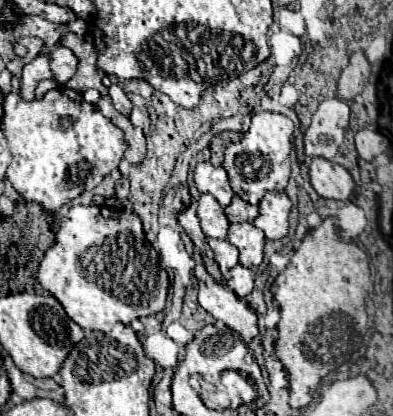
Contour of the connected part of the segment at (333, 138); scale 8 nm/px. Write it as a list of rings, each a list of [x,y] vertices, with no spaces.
[[[327,98],[313,114],[311,126],[305,132],[305,154],[331,160],[343,144],[349,126],[349,104],[341,98]]]

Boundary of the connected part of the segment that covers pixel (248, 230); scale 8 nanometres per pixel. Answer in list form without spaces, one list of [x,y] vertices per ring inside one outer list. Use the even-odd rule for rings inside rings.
[[[239,222],[229,226],[229,242],[239,248],[239,264],[257,270],[257,266],[263,262],[265,234],[251,222]]]

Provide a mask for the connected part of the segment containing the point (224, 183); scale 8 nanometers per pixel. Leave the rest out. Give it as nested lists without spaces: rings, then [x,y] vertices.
[[[201,162],[195,168],[195,186],[199,192],[209,192],[217,198],[221,206],[229,206],[235,192],[229,188],[227,172],[219,166],[215,168],[211,162]]]

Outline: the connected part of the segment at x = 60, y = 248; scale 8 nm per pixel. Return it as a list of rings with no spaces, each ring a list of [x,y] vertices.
[[[71,206],[69,212],[61,218],[61,228],[55,236],[55,244],[45,252],[37,280],[49,290],[65,308],[69,318],[85,330],[109,332],[117,322],[129,324],[135,318],[157,314],[165,308],[165,298],[169,290],[169,276],[159,264],[159,254],[145,240],[143,224],[137,214],[127,214],[121,208],[109,206]]]

